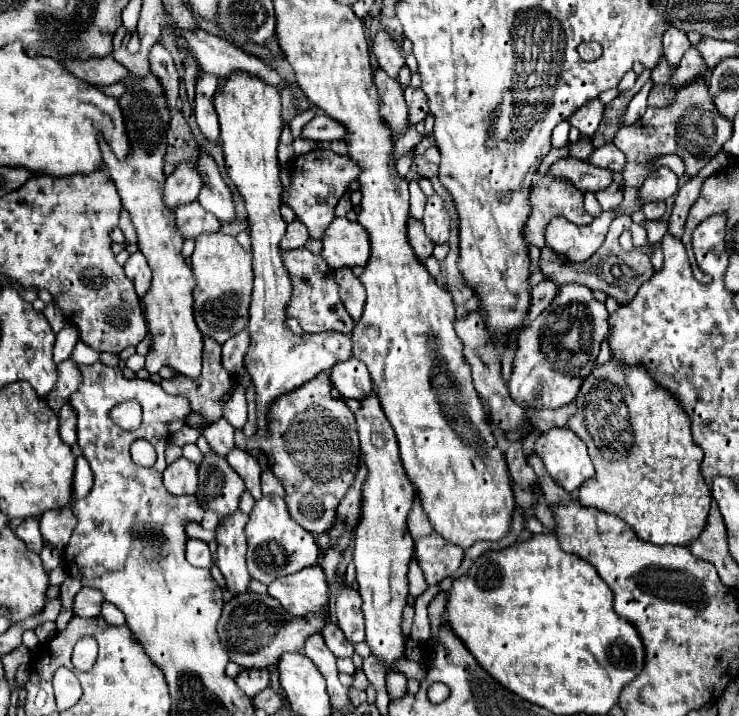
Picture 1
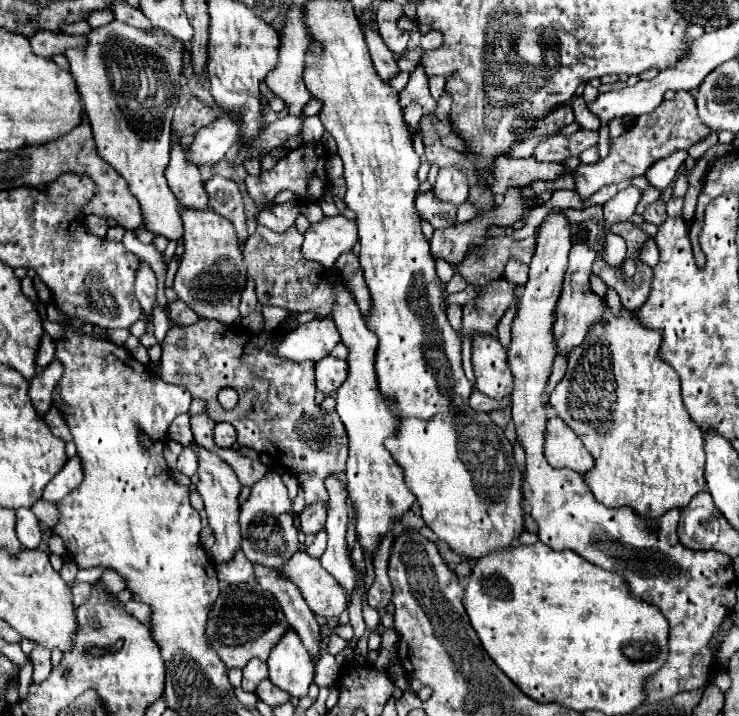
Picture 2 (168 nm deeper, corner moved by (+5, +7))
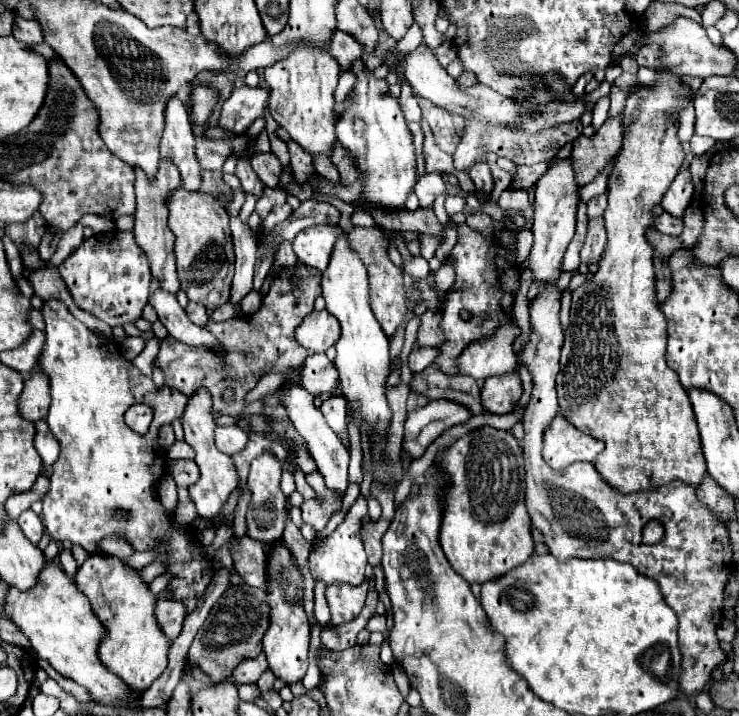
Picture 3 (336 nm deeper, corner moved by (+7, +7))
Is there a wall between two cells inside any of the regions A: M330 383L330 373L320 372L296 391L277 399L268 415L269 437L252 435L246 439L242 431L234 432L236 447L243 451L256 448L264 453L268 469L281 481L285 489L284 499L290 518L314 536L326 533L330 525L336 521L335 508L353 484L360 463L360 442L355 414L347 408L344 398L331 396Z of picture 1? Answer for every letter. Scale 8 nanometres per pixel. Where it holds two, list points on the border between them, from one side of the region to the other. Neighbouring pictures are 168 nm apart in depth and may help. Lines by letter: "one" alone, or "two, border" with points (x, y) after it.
A: one

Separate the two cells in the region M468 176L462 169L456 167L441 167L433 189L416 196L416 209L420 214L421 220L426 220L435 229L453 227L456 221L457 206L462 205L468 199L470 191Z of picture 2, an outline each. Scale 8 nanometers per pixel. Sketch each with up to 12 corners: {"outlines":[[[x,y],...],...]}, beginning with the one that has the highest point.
{"outlines":[[[440,168],[433,190],[440,201],[459,206],[468,199],[462,169]],[[433,189],[418,193],[421,220],[435,229],[453,227],[457,205]]]}

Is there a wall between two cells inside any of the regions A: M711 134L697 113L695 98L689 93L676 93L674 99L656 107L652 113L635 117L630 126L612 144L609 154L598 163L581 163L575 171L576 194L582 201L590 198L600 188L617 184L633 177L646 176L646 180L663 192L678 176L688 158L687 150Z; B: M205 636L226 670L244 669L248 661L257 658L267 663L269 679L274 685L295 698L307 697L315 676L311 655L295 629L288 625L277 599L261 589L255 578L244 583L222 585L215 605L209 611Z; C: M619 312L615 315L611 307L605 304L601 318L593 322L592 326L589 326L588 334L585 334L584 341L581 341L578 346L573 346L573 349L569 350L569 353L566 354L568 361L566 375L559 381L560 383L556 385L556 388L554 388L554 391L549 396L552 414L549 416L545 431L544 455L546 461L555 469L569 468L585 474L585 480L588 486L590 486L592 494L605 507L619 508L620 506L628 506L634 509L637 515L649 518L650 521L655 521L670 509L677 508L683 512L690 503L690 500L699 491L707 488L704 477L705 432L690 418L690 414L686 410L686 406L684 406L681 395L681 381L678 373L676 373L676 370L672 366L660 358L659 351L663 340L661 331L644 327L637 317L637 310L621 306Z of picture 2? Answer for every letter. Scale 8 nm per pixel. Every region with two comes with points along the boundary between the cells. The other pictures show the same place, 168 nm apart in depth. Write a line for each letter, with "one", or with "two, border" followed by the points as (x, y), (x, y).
A: two, border (686, 150), (674, 150), (661, 159), (656, 160), (646, 170), (645, 174)
B: two, border (289, 626), (269, 651), (265, 662)
C: two, border (552, 413), (554, 412), (563, 420), (592, 455), (594, 463), (585, 474)

